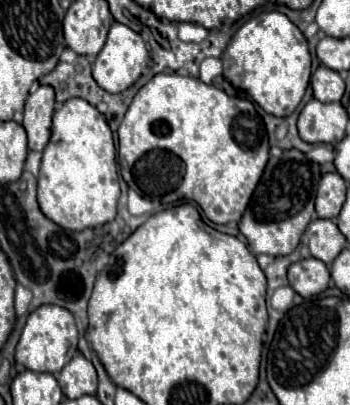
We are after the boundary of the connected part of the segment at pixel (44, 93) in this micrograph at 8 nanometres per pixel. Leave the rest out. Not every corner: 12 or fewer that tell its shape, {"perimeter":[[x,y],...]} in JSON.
{"perimeter":[[33,90],[23,128],[29,148],[41,152],[51,136],[55,92]]}

